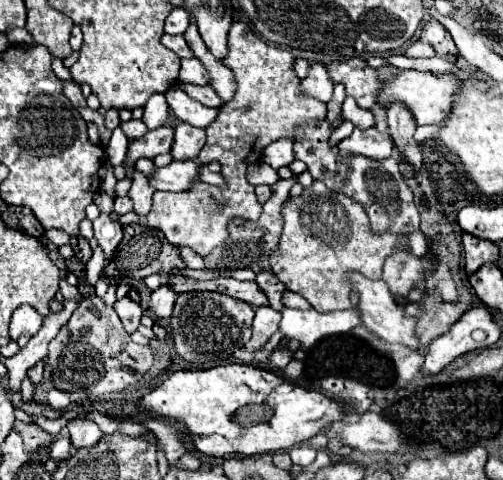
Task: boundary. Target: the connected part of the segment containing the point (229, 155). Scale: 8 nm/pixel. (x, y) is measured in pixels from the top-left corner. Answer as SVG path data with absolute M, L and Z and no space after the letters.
M234 23L230 27L228 53L222 59L222 63L228 69L232 69L238 87L236 87L234 99L230 103L222 105L220 111L218 111L216 121L212 121L206 127L206 145L202 147L202 151L198 155L200 161L218 161L222 165L222 175L226 179L226 185L216 187L216 185L197 181L188 191L179 193L156 191L152 209L150 209L148 217L146 217L146 225L152 227L152 229L162 231L168 243L172 243L174 247L186 245L192 251L196 251L200 257L208 257L212 253L212 249L216 249L218 245L224 245L228 241L228 237L230 237L228 235L228 223L230 221L234 221L234 219L256 221L260 217L262 205L258 203L258 199L254 195L254 185L250 185L248 179L246 179L248 167L260 161L262 151L272 141L282 139L282 137L296 139L298 127L308 125L310 121L324 121L326 119L326 105L322 101L302 93L302 89L300 89L302 79L298 79L296 73L294 73L294 61L296 59L288 49L270 47L266 41L262 41L258 35L254 35L246 23Z

